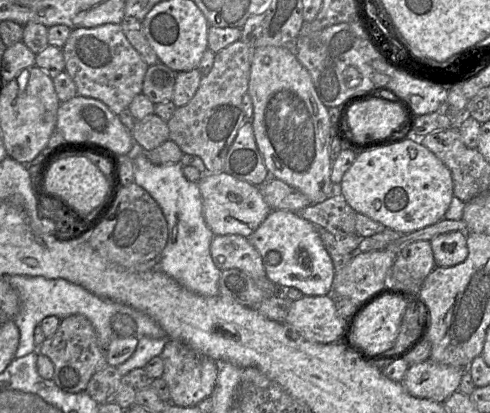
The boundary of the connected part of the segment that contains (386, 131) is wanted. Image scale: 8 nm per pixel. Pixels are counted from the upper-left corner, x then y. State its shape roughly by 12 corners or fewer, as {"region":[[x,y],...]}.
{"region":[[371,96],[352,105],[353,137],[367,141],[408,123],[396,102]]}

